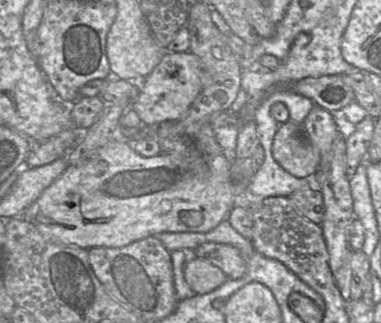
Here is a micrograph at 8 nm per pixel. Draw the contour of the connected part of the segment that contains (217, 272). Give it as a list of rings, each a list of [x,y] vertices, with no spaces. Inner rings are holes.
[[[199,257],[187,261],[183,272],[185,281],[196,294],[207,294],[221,286],[227,279],[219,267]]]

